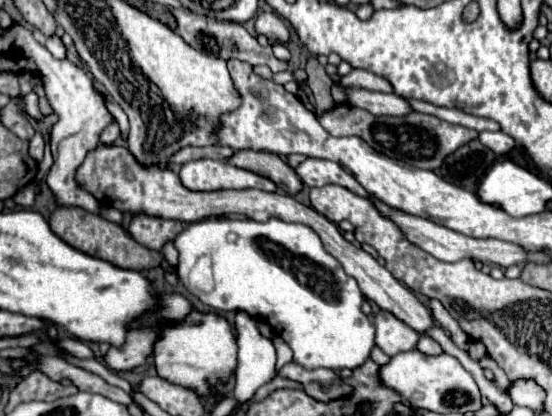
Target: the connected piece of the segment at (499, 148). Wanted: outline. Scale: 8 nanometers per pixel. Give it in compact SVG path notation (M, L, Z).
M482 131L482 133L478 135L478 139L480 139L480 143L482 143L484 147L492 149L496 155L504 155L504 153L508 153L510 149L516 147L516 141L514 141L510 135L506 135L504 131L498 131L498 133L494 133L494 131Z

